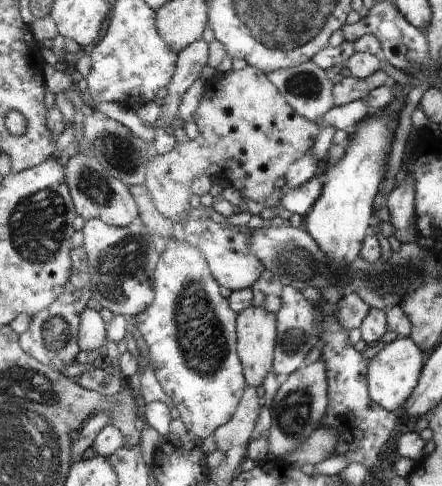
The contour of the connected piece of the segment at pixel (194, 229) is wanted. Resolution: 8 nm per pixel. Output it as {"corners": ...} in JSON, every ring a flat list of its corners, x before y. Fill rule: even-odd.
{"corners":[[209,217,189,219,185,223,185,241,189,241,191,245,199,247,205,253,213,275,231,293,233,291,241,291,241,289,251,289,251,285,265,271,263,263,253,253,251,239,253,239,253,229,249,229,247,225,245,227,233,227,229,223,215,223]]}

